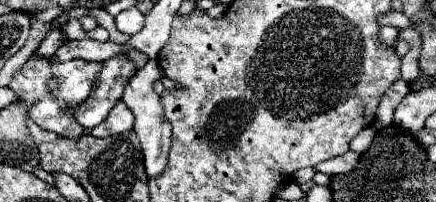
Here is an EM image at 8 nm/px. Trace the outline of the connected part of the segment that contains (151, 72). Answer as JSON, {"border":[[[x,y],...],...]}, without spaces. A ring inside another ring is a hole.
{"border":[[[149,59],[140,71],[134,73],[134,77],[128,81],[128,85],[124,89],[124,95],[122,95],[122,101],[132,109],[134,117],[136,117],[134,131],[136,131],[136,137],[138,137],[138,141],[142,145],[144,165],[146,165],[148,177],[158,177],[168,167],[168,151],[170,151],[170,135],[172,135],[172,129],[170,129],[170,123],[162,115],[160,97],[152,89],[152,83],[163,76],[164,74],[158,65],[158,61],[156,59]]]}

